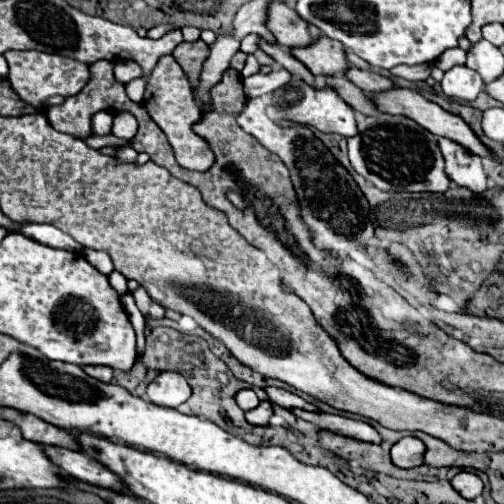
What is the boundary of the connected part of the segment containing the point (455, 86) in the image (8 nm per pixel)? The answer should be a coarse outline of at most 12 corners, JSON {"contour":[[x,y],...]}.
{"contour":[[454,65],[440,85],[448,97],[472,101],[484,91],[482,77]]}

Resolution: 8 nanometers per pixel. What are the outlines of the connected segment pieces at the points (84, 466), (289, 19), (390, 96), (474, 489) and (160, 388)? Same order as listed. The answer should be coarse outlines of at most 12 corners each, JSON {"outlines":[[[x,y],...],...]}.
{"outlines":[[[42,445],[64,473],[124,491],[122,481],[82,451]],[[284,3],[270,5],[268,27],[290,49],[322,35]],[[412,89],[372,97],[382,113],[408,115],[474,155],[496,155],[472,127]],[[460,471],[450,483],[464,499],[482,495],[482,479]],[[162,371],[146,389],[148,401],[178,407],[190,385],[176,371]]]}

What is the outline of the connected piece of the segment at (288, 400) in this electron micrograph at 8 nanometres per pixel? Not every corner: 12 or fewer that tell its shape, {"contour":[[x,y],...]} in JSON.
{"contour":[[264,389],[268,399],[274,405],[286,409],[300,407],[314,411],[316,407],[304,401],[300,395],[280,389]]}

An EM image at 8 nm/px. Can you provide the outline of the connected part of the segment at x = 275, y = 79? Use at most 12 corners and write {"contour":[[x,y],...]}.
{"contour":[[286,69],[268,75],[246,77],[244,93],[248,99],[284,87],[292,79]]}

